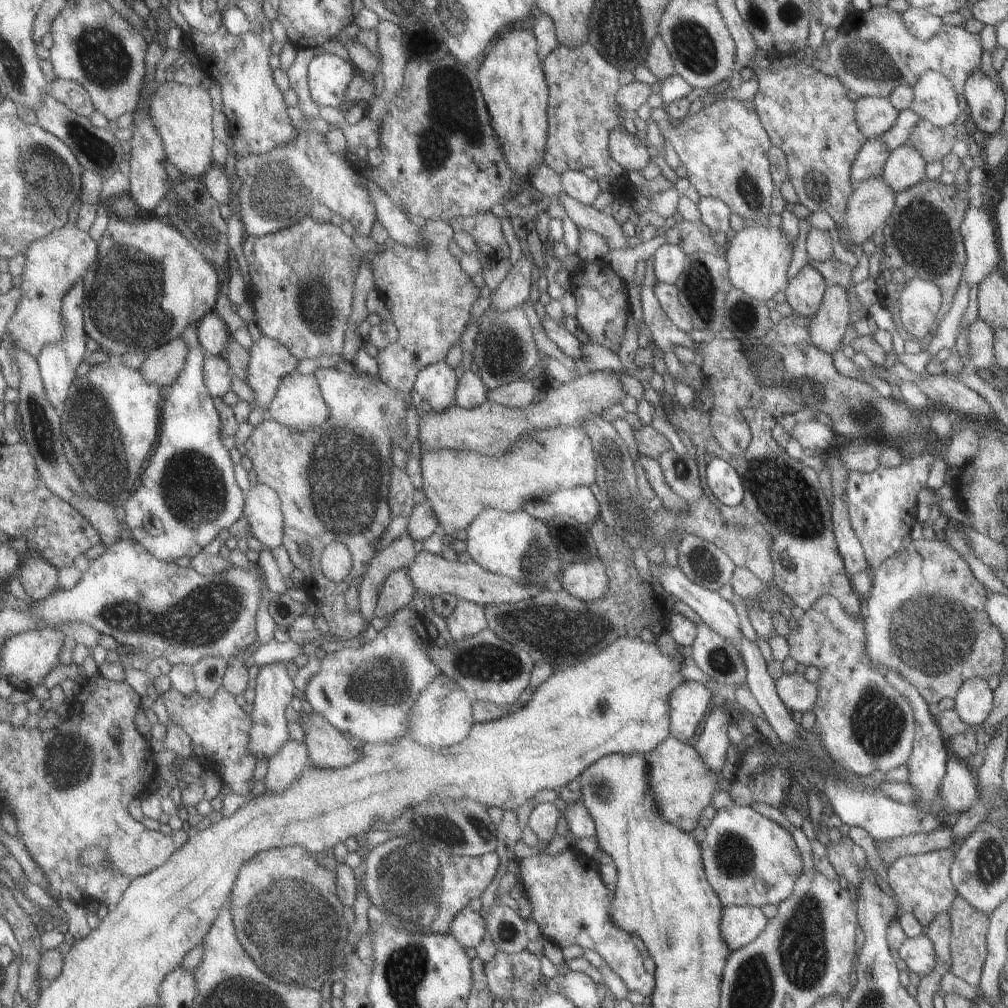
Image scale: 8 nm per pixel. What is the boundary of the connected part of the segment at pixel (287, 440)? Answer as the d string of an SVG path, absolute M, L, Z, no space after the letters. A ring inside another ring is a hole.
M320 367L316 371L329 406L330 416L323 425L311 431L299 431L267 417L256 426L254 434L246 444L248 456L253 461L259 482L275 488L281 494L287 522L285 545L290 550L295 565L305 573L302 589L316 600L329 604L330 607L324 609L323 614L329 620L334 632L344 640L356 639L365 632L368 625L365 614L360 609L349 611L343 605L346 604L347 592L352 585L361 588L369 566L379 552L379 544L394 520L395 514L389 499L395 466L392 446L399 443L399 438L408 434L409 420L406 391L388 386L380 374L360 373L357 370L355 372L346 373L336 367ZM336 541L348 545L355 562L350 578L343 583L328 578L321 561L326 547Z

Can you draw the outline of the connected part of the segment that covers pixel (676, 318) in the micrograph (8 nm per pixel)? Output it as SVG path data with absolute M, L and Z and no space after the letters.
M656 282L653 286L654 294L660 302L662 310L682 332L688 333L693 328L691 316L681 305L679 299L679 290L675 284Z

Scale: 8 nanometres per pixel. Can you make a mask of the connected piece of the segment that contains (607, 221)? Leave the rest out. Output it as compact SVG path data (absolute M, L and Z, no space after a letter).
M560 193L553 196L559 200L559 204L564 207L570 220L578 227L590 229L605 238L610 249L625 249L629 246L629 238L624 233L620 225L612 215L595 209L592 205L585 205L578 202L570 195Z

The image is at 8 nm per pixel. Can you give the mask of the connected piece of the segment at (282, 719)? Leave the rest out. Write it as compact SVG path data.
M275 662L260 668L257 678L255 709L253 710L253 730L251 731L251 749L262 758L274 758L283 746L291 739L288 716L288 706L297 705L296 682L291 673L289 662Z

